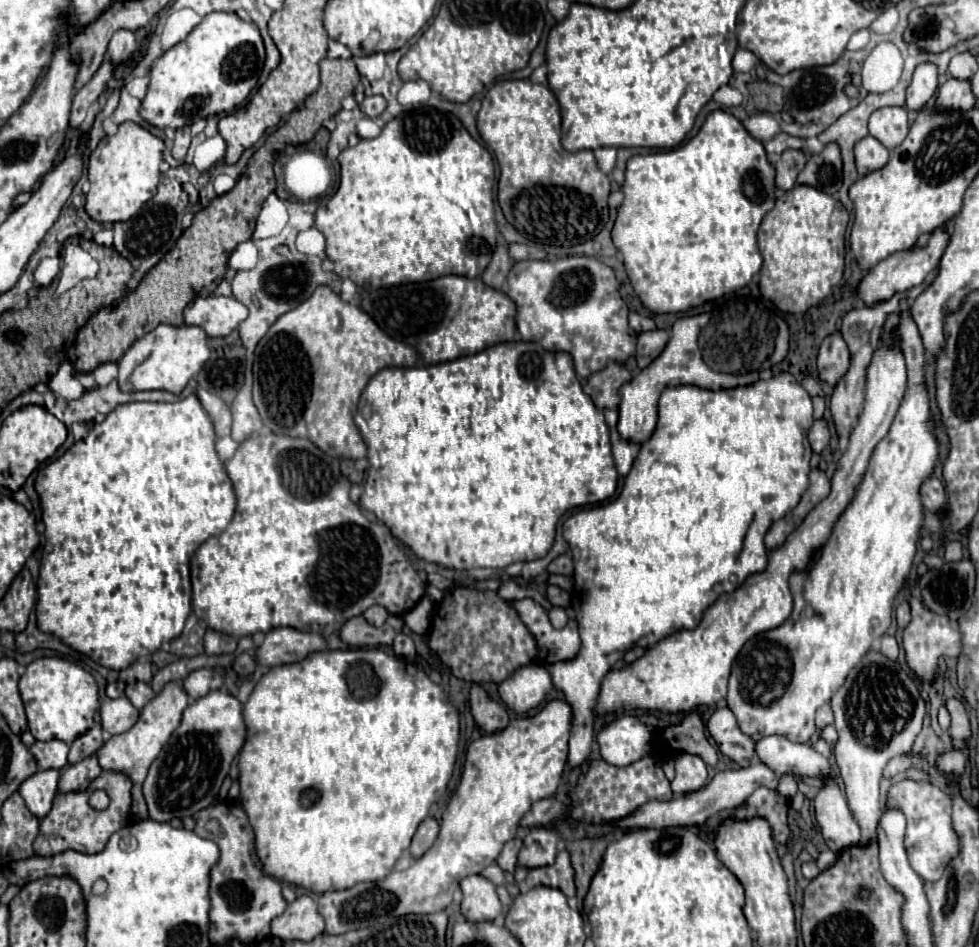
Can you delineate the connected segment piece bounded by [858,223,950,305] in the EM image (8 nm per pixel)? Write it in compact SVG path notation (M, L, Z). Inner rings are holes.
M948 223L944 227L938 227L936 231L930 231L930 233L924 233L918 243L912 247L912 249L906 249L906 251L898 251L898 253L892 253L890 257L886 257L884 261L880 261L860 283L858 287L858 295L862 297L862 301L866 305L872 305L872 303L878 303L878 301L884 301L884 299L890 299L894 293L902 293L902 291L908 291L916 285L920 285L928 273L932 273L946 247L950 243L950 231L948 231Z

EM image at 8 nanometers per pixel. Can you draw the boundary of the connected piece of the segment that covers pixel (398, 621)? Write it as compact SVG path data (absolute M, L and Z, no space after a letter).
M362 615L356 619L350 619L340 629L340 637L348 645L356 647L380 647L380 645L392 645L394 637L400 633L404 625L404 619L398 615L390 615L388 621L382 627L372 627Z

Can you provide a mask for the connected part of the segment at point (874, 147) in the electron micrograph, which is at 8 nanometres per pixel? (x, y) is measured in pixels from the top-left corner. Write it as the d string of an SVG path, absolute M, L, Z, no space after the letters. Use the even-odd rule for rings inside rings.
M872 135L864 137L860 143L856 143L856 169L858 169L858 177L868 175L870 171L876 171L880 167L884 167L888 163L888 149L874 139Z

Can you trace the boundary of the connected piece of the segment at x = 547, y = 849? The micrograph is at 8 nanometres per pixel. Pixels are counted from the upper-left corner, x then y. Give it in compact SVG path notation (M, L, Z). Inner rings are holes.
M532 827L524 837L518 861L526 867L544 867L552 865L558 855L560 833L550 827Z

